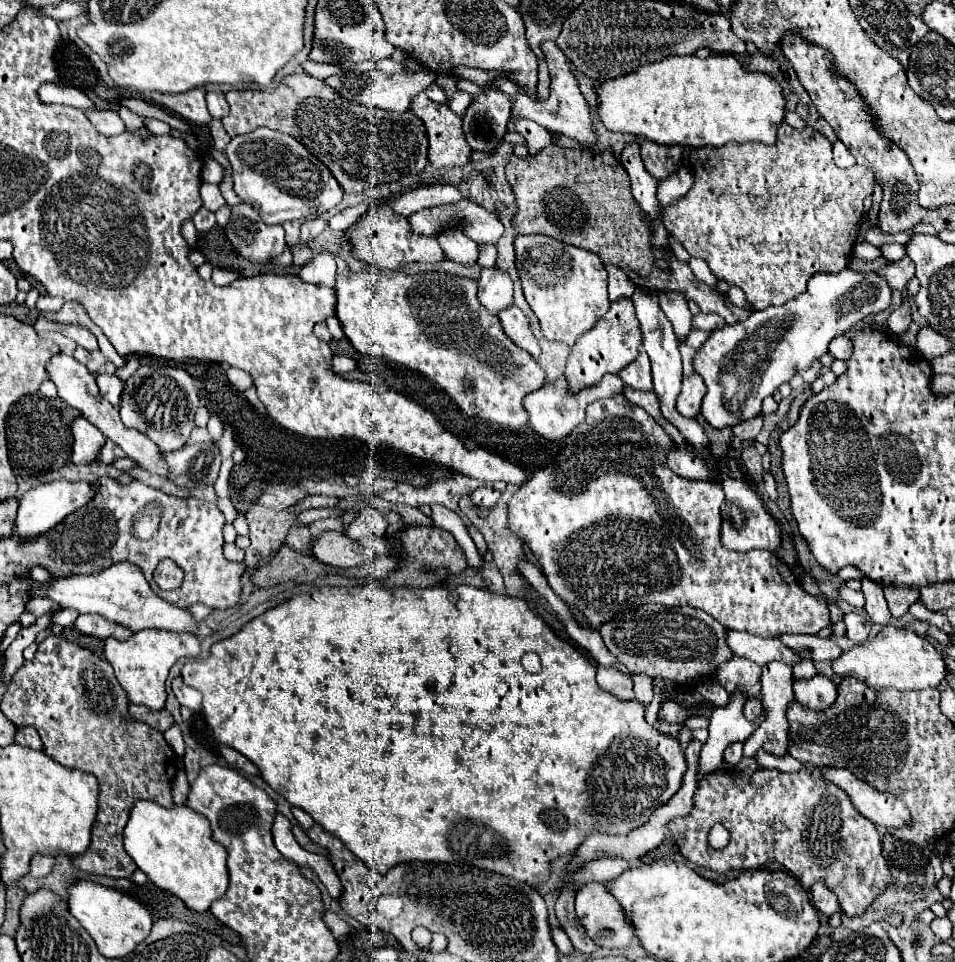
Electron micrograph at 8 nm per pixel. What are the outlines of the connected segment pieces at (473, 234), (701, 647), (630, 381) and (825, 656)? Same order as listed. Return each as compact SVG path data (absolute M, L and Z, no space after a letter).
M458 201L458 203L448 203L448 205L438 205L438 207L430 207L430 209L422 209L418 213L412 213L410 217L406 217L412 231L416 231L416 235L440 235L442 231L448 229L458 229L462 231L466 237L474 239L476 243L496 243L500 239L500 235L504 233L502 223L498 221L498 217L490 211L486 211L484 207L472 203L472 201Z
M640 605L600 627L608 651L632 673L670 679L678 685L712 677L714 669L732 657L724 643L724 631L726 629L702 609L664 605Z
M640 347L639 356L630 367L622 369L618 377L624 381L626 387L634 387L640 391L653 391L651 363L648 355L644 353L644 348Z
M780 635L778 637L786 647L796 649L802 659L812 661L834 661L842 651L840 647L830 639L820 639L814 635Z

